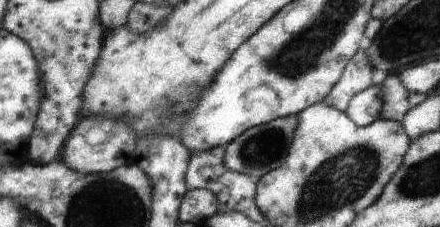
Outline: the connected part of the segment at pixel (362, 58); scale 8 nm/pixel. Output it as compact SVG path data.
M364 43L343 72L334 90L324 100L324 104L329 104L340 112L346 112L351 100L359 92L366 91L373 85L372 70L371 57L368 56L368 43Z

